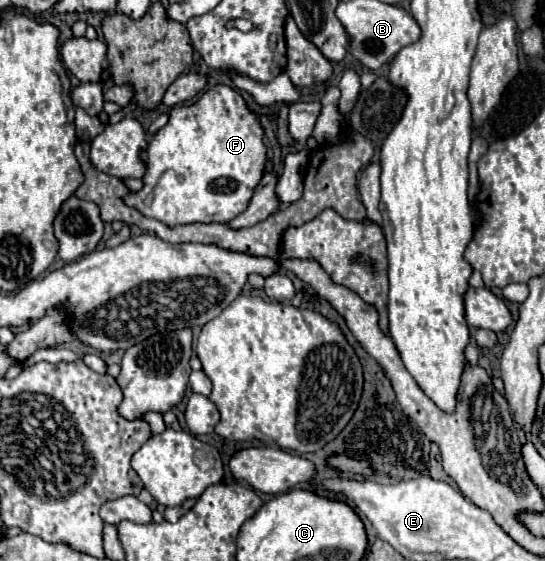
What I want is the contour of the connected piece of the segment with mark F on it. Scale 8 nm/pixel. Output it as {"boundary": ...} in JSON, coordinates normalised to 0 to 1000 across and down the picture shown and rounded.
{"boundary":[[[389,153],[360,185],[316,193],[308,221],[275,242],[272,260],[257,271],[268,296],[268,310],[261,314],[264,332],[253,342],[235,342],[235,349],[228,349],[228,364],[257,374],[268,389],[301,396],[312,406],[356,396],[422,396],[451,374],[462,342],[484,310],[488,260],[481,246],[484,235],[473,207],[455,196],[444,171],[422,153]]]}

